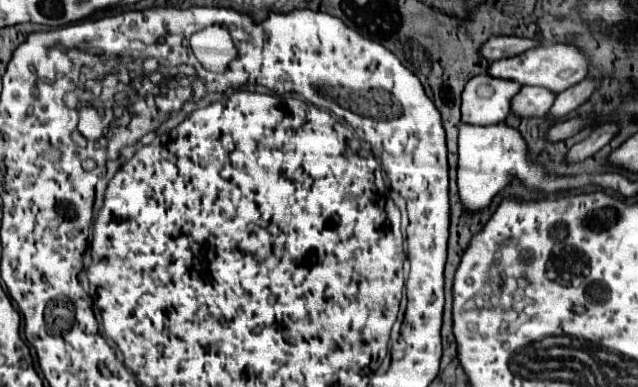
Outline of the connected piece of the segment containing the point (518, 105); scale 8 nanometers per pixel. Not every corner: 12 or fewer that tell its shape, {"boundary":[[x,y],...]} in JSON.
{"boundary":[[521,87],[511,113],[545,117],[555,95],[549,89]]}

